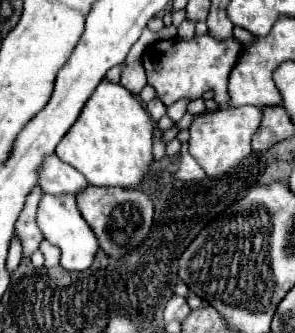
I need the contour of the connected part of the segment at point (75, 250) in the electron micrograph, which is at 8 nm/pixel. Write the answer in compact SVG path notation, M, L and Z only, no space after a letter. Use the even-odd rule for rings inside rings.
M43 194L39 208L37 208L37 226L43 232L45 240L49 240L51 244L55 244L61 250L61 266L63 268L83 270L83 268L91 266L99 244L95 240L95 234L91 232L91 228L83 220L83 216L75 204L73 194L59 194L59 196Z

